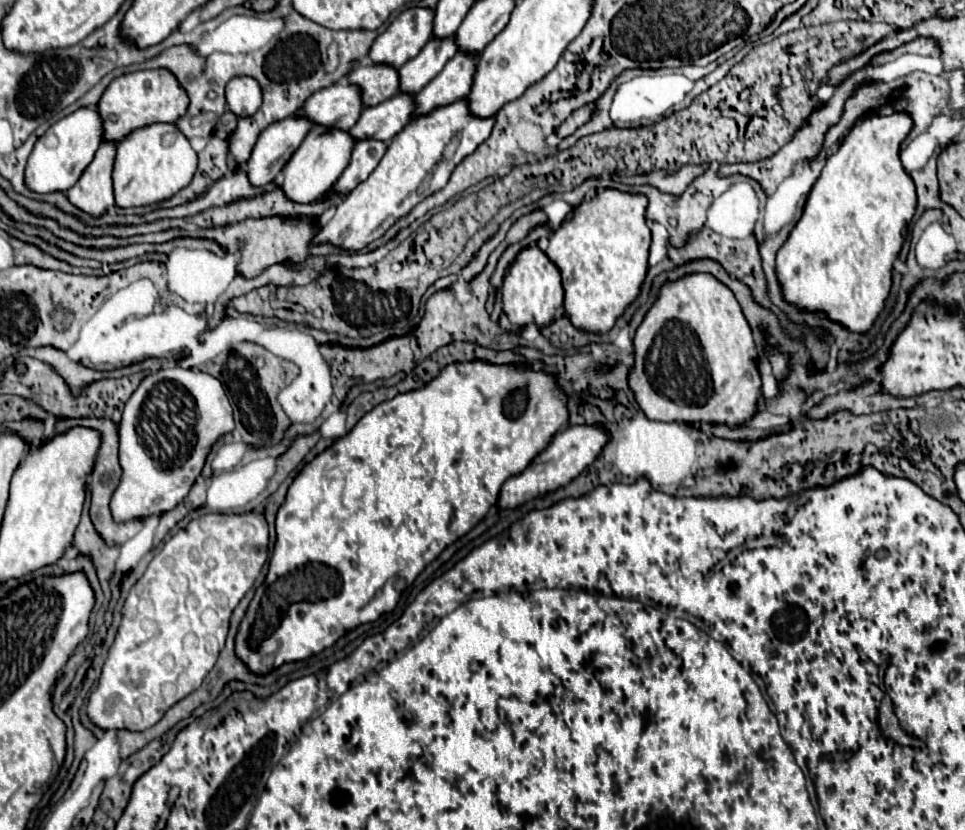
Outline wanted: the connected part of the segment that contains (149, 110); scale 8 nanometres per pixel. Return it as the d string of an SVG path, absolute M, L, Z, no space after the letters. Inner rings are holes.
M139 70L115 78L103 92L97 110L103 122L103 140L119 144L131 130L165 122L173 124L187 112L189 98L169 70Z

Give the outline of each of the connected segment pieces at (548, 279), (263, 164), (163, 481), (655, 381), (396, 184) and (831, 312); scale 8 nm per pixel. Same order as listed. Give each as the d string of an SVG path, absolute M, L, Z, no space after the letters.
M535 244L521 250L501 286L501 302L503 314L513 328L523 330L529 324L535 324L537 328L549 326L557 318L559 308L563 306L563 286L559 268Z
M289 116L263 130L247 162L249 184L251 186L269 184L283 170L291 154L299 148L299 144L309 132L309 126L311 126L309 120Z
M179 366L149 374L127 400L119 424L121 478L111 496L115 522L141 520L181 504L199 478L213 444L233 426L231 404L217 378Z
M691 274L691 276L685 276L677 282L663 286L655 306L647 312L643 324L639 326L633 344L635 344L635 368L629 374L629 386L635 394L637 404L647 414L647 418L665 420L665 422L685 420L685 422L695 422L695 424L707 424L709 422L709 424L725 424L729 428L735 428L735 426L743 426L747 420L757 416L757 406L759 406L759 400L761 400L761 374L759 374L759 364L755 362L755 358L759 358L759 348L755 344L751 328L747 326L747 322L743 318L739 302L735 302L735 296L731 294L731 290L727 290L727 286L723 286L711 274Z
M465 100L437 108L429 116L409 122L409 126L391 140L379 166L365 182L349 192L349 196L337 206L331 222L317 230L311 244L317 246L329 242L349 252L363 250L367 244L381 238L395 222L405 218L423 198L441 190L453 168L489 138L493 124L495 118L471 116Z
M893 112L889 116L871 114L853 126L851 134L841 142L839 152L827 158L819 180L807 196L801 220L777 252L775 272L785 302L805 312L823 312L831 322L851 332L865 334L871 330L891 292L893 262L901 252L907 224L917 206L915 184L899 160L899 146L911 128L913 120L905 112Z

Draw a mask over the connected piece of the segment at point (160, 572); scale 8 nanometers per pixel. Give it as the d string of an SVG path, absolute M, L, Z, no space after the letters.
M261 512L231 516L205 514L191 520L187 528L181 528L163 544L123 604L115 642L107 652L101 678L89 696L87 716L97 728L129 732L147 730L155 726L175 702L201 686L225 646L231 612L255 584L267 562L267 544L269 530Z

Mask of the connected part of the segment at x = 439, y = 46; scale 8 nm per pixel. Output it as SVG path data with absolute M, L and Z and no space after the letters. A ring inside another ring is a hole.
M431 38L423 50L399 68L399 90L403 94L417 94L427 82L431 82L457 52L453 38L435 40Z

